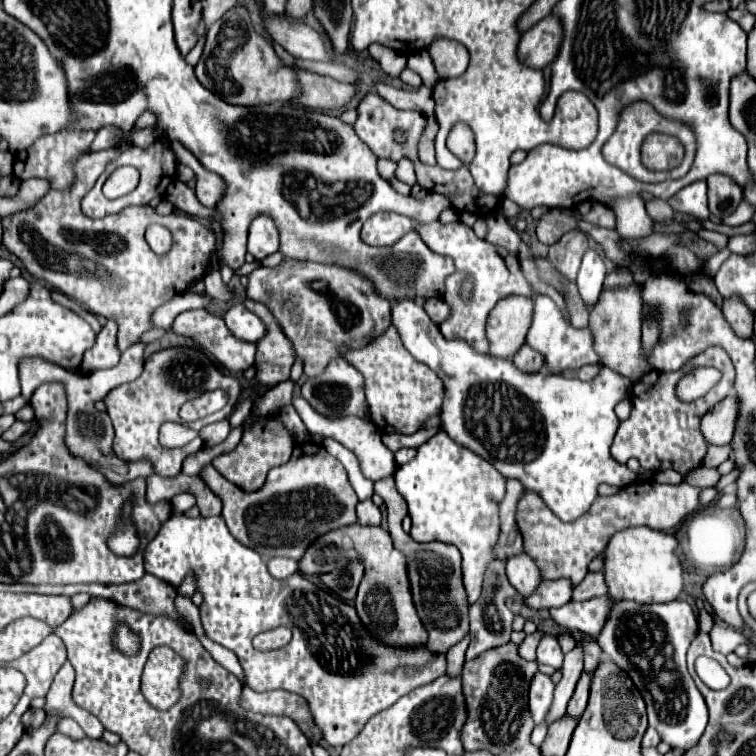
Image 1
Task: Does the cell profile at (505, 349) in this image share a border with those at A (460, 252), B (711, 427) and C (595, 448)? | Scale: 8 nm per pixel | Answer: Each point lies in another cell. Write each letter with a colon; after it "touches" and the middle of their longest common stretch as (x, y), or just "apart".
A: touches (490, 312)
B: apart
C: touches (499, 356)

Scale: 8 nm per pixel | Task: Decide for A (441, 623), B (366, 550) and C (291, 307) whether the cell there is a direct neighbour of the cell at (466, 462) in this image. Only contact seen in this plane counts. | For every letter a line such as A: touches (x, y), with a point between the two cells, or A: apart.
A: touches (461, 559)
B: apart
C: apart

